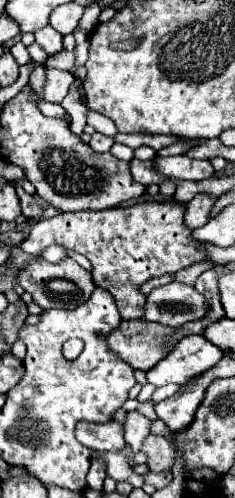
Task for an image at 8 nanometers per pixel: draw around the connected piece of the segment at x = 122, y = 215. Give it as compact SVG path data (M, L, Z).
M177 200L169 202L141 202L133 206L117 206L117 208L107 208L107 210L81 210L81 212L61 212L53 218L39 220L29 236L19 244L19 248L31 256L39 256L47 246L59 244L63 248L77 250L91 262L91 274L93 282L99 288L105 288L113 294L119 314L123 320L133 320L133 318L143 318L143 308L145 308L145 294L141 292L141 284L153 276L161 274L175 274L191 264L197 264L205 260L205 252L201 250L199 240L191 236L191 230L185 226L185 204Z

